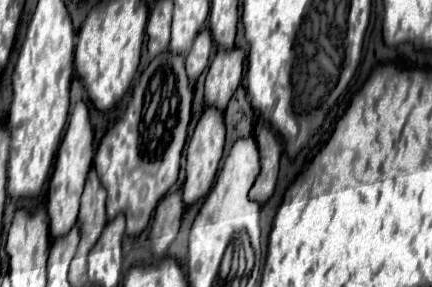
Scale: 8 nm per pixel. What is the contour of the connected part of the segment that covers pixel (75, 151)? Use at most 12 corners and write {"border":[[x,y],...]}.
{"border":[[76,102],[48,182],[50,236],[78,218],[94,132]]}

